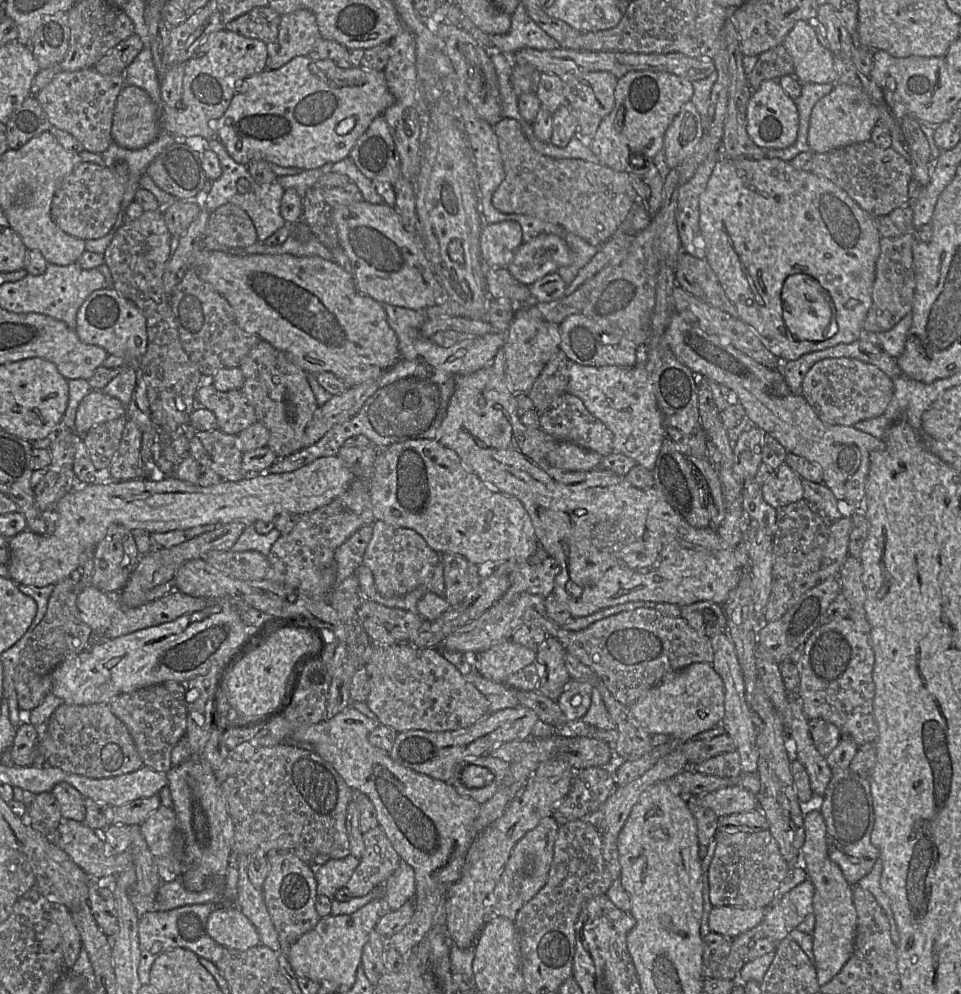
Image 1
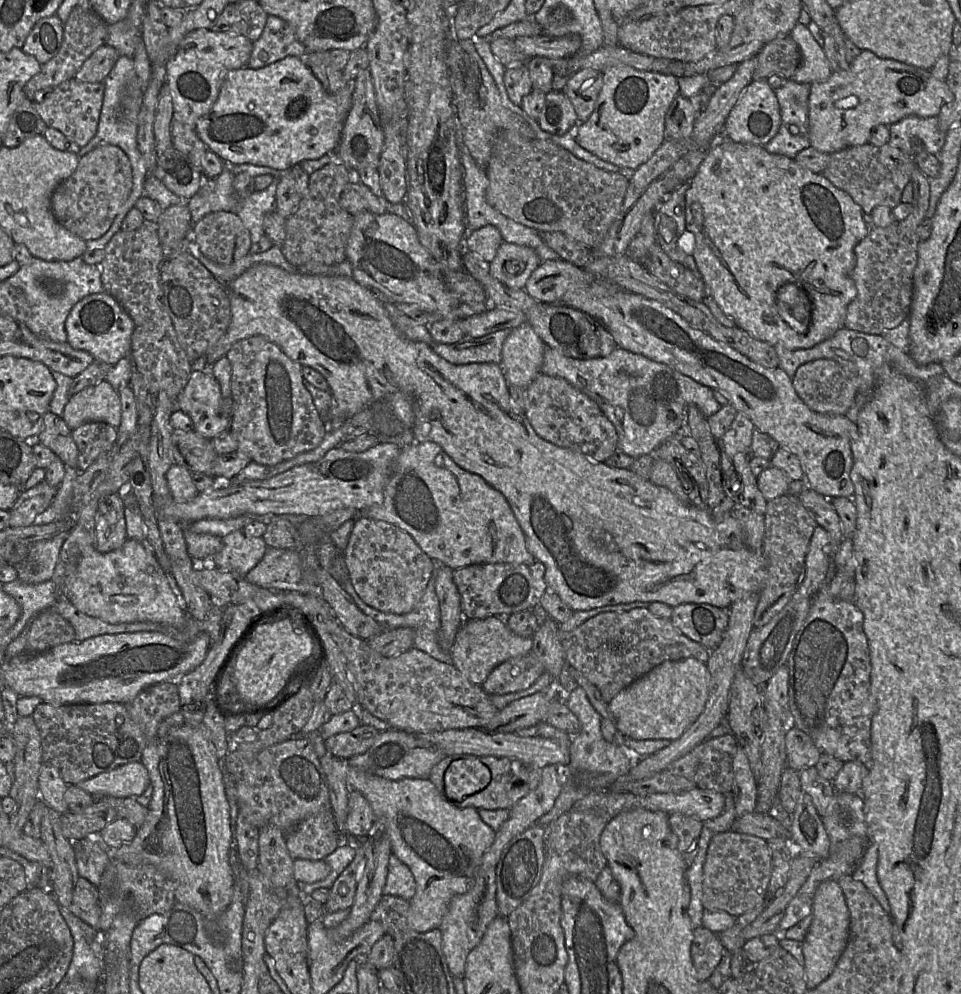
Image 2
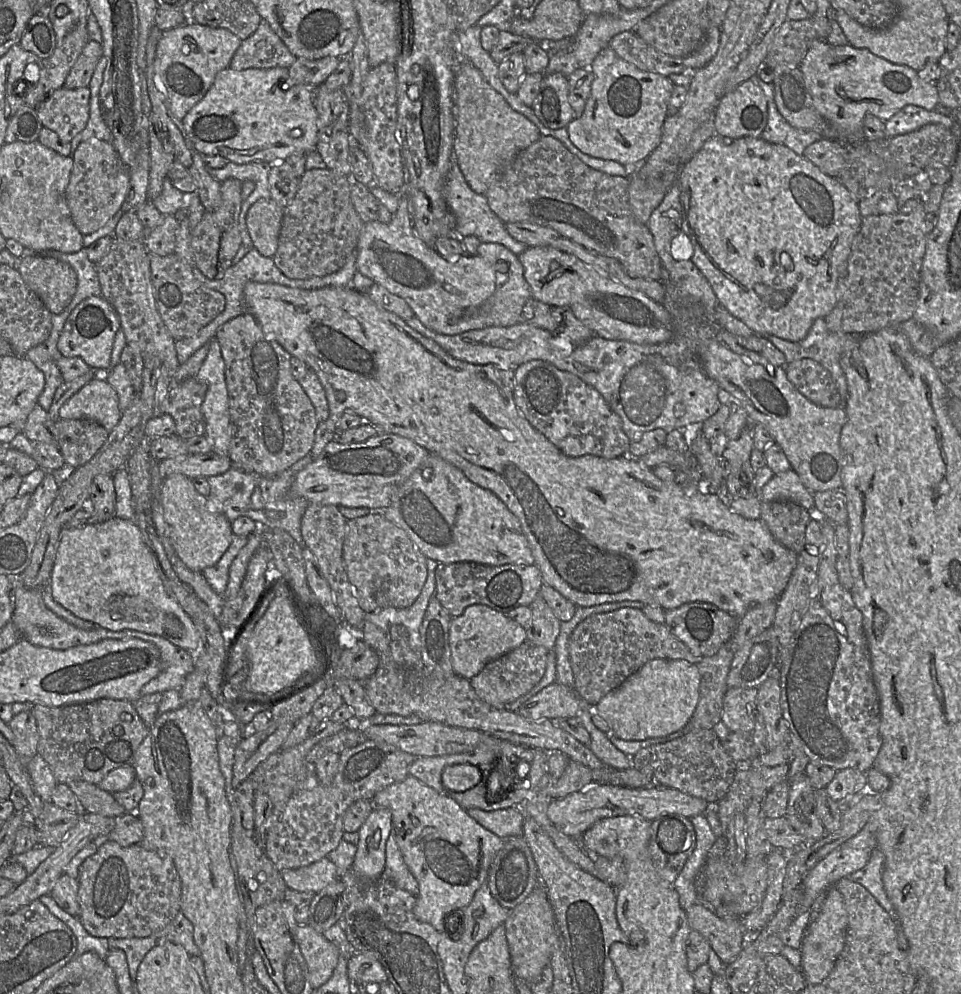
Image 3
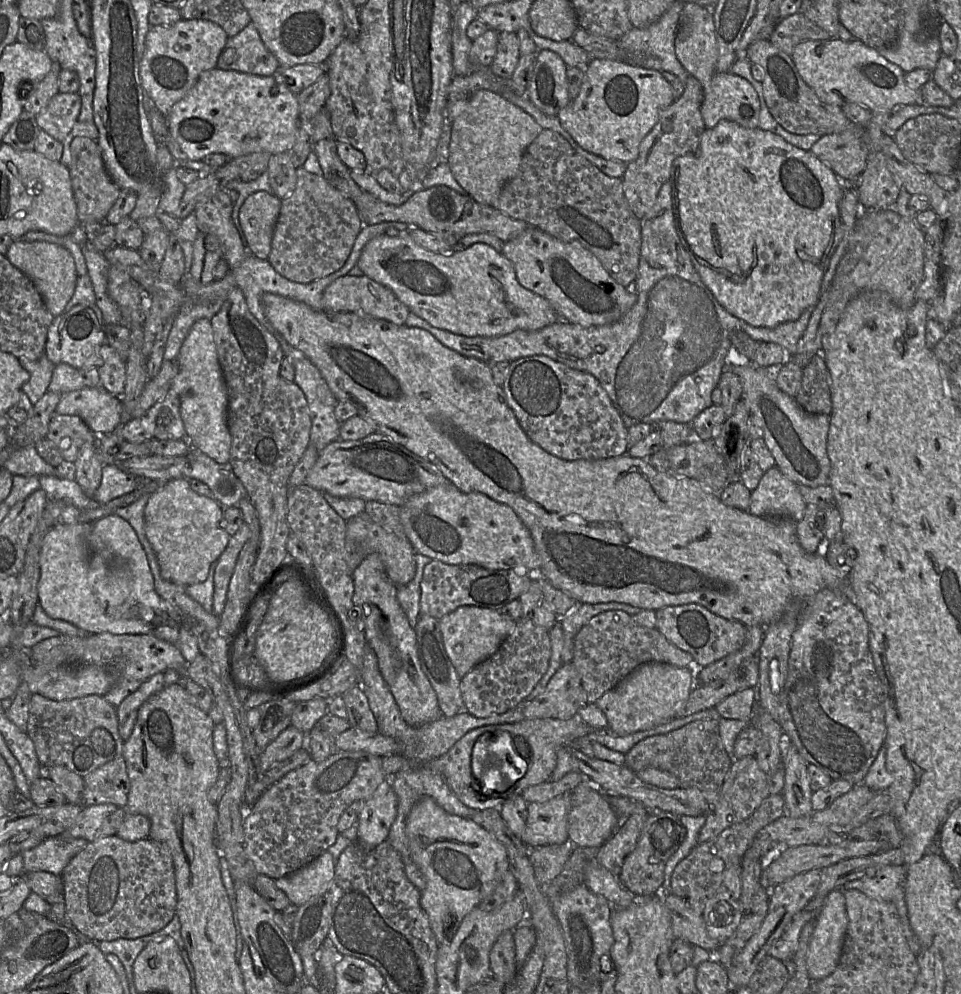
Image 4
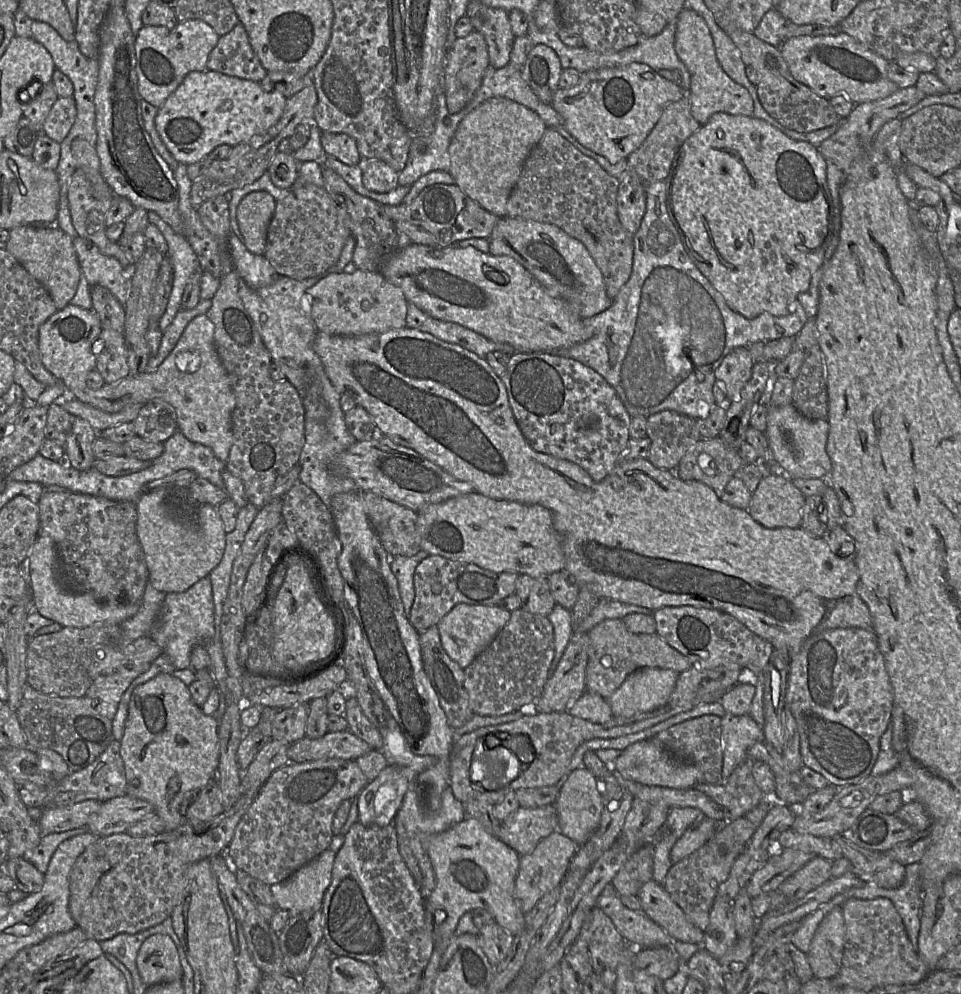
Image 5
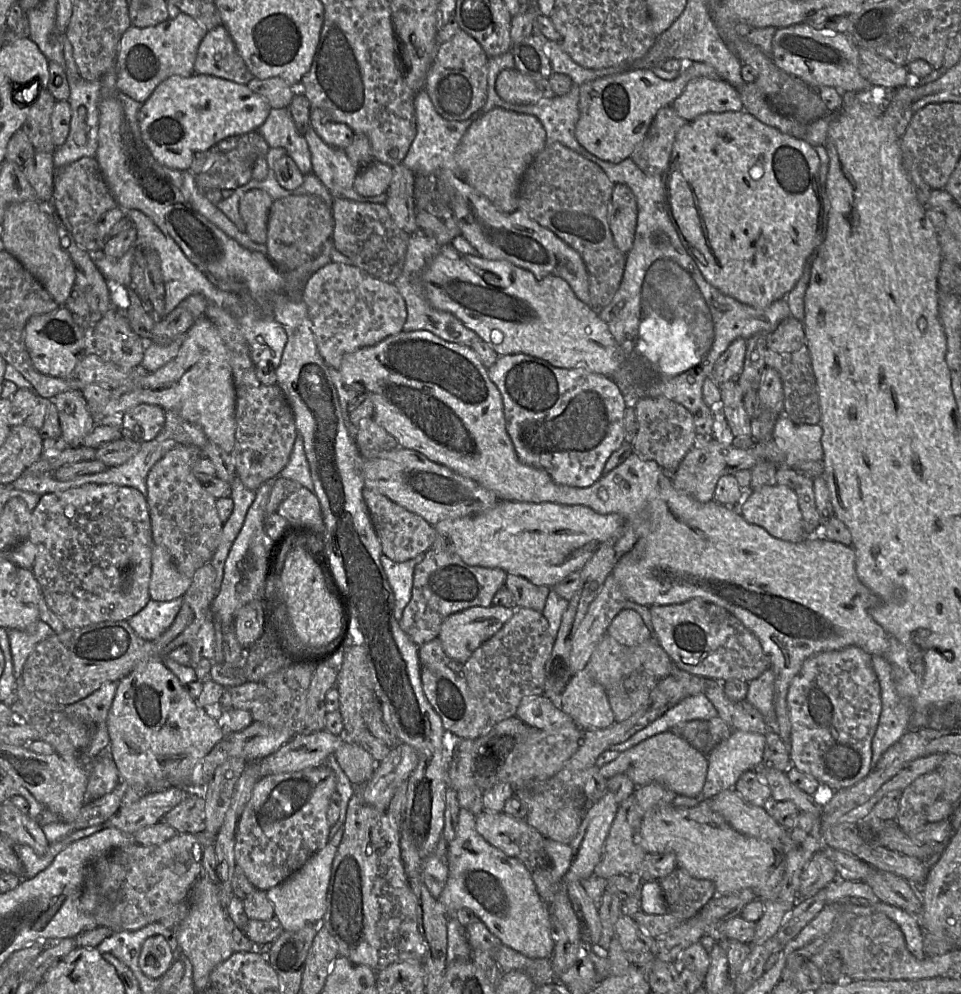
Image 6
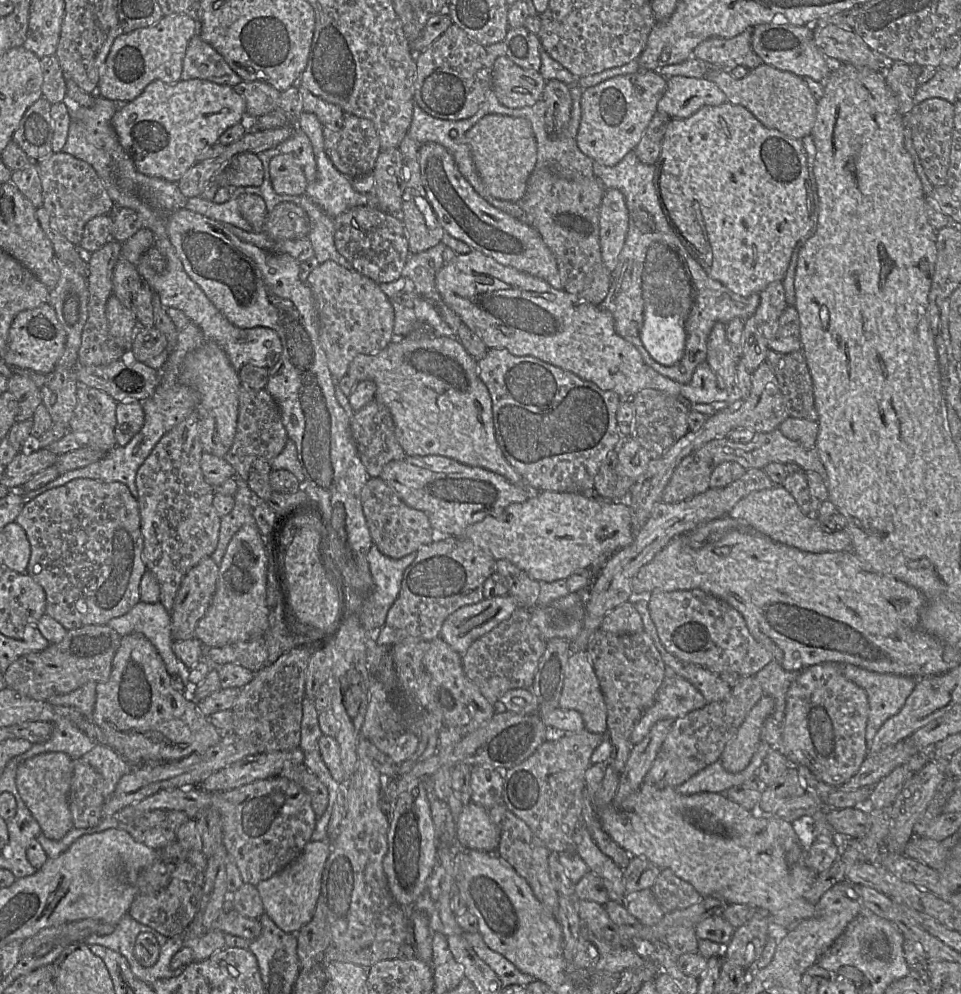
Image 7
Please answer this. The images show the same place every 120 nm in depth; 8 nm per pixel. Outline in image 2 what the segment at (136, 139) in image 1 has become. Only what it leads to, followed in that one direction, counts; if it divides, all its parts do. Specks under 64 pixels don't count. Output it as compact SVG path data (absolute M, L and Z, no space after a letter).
M197 29L187 34L176 54L166 64L174 118L195 128L198 120L208 114L216 102L229 71L248 68L253 42L243 35Z

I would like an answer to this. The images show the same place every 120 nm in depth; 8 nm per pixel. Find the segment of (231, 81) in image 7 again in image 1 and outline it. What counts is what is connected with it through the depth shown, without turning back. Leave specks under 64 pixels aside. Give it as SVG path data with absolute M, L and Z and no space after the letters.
M300 9L286 15L281 15L279 32L275 41L278 45L278 50L274 55L268 55L266 70L279 69L297 56L307 56L320 38L321 35L316 18L309 10Z

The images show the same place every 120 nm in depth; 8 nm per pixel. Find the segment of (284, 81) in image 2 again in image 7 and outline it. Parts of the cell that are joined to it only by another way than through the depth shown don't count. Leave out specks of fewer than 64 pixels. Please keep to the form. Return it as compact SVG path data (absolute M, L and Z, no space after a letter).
M199 78L176 83L154 80L137 98L121 104L112 125L140 173L177 183L206 148L246 116L244 98L229 85Z

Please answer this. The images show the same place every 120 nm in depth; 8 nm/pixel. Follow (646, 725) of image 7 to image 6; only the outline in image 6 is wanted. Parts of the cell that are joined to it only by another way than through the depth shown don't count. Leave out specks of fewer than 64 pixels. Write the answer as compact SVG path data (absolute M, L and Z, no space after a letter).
M696 694L684 698L662 716L645 728L639 730L627 740L611 745L611 750L626 751L645 739L656 734L675 731L679 725L691 720L709 720L717 717L718 712L712 702L704 694Z

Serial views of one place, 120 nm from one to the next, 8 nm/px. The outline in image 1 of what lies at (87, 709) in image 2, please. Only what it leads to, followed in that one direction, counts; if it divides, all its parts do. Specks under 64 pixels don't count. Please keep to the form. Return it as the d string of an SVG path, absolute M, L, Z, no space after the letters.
M110 704L60 705L45 725L46 737L40 732L39 758L45 764L67 773L92 779L109 778L134 772L144 764L126 725L113 714Z

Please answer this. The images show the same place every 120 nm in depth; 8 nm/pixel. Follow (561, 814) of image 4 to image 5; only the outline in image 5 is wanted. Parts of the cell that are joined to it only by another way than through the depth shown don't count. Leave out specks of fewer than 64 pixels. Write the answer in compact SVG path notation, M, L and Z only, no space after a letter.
M554 803L537 808L519 807L501 821L497 837L523 856L532 852L543 838L558 828L559 820Z

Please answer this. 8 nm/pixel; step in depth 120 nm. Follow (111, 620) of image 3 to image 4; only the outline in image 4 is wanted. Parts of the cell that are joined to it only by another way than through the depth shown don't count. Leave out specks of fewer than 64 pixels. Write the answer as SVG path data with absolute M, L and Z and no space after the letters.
M112 514L93 522L90 529L120 558L120 565L115 569L91 567L84 540L86 524L56 525L45 535L40 550L38 599L45 613L89 634L153 635L176 646L188 665L203 656L177 608L155 591L147 554L129 522Z

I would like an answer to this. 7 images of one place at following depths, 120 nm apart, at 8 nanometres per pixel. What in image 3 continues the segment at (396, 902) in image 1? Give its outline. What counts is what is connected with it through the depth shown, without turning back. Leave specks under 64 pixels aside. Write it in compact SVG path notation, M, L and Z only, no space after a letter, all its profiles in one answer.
M393 827L385 845L385 868L381 877L390 880L399 889L415 896L418 894L418 882L404 862Z

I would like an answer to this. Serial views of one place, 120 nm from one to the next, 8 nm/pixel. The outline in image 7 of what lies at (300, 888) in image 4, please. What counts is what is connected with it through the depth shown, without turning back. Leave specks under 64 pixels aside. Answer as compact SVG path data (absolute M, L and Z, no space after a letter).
M310 841L295 860L256 885L264 913L284 932L296 935L312 919L321 893L324 866L330 854L328 841Z

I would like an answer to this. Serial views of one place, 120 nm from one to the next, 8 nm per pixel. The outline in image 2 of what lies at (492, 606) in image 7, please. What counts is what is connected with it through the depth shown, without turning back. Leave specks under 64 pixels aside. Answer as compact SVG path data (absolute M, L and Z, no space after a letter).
M489 616L465 620L450 650L452 664L473 684L482 685L491 671L502 662L531 653L532 639L513 633L503 617Z

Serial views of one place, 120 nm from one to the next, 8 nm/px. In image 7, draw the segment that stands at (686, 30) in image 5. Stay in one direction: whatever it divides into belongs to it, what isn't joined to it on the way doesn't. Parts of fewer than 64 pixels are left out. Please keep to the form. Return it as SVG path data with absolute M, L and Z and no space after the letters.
M674 76L667 78L666 90L659 100L657 111L667 113L671 118L686 118L704 106L718 106L727 100L722 90L708 78Z

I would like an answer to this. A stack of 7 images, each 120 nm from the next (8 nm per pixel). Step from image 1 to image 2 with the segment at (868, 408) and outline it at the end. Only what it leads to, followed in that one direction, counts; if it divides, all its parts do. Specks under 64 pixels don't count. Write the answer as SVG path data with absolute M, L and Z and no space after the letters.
M817 359L802 364L792 378L792 385L801 400L821 414L845 415L857 395L857 378L832 359Z

